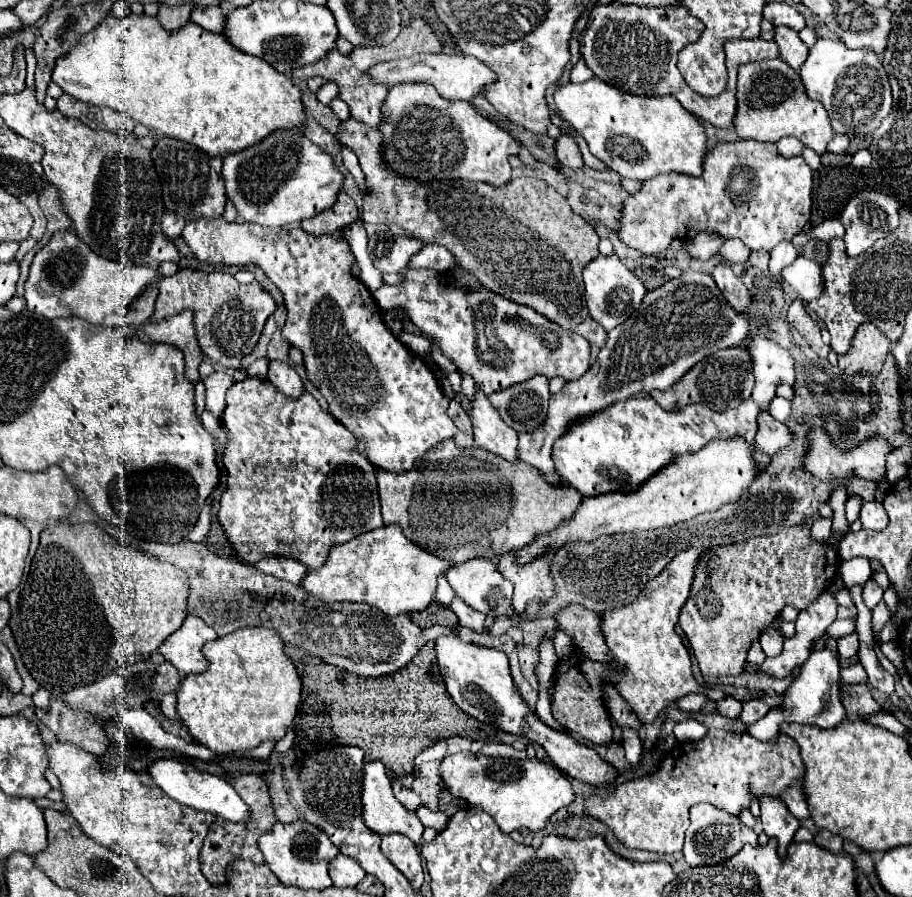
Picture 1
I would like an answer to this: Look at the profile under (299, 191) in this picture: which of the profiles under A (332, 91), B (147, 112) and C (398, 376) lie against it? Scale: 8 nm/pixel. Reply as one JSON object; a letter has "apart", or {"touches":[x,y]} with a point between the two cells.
{"A":"apart","B":{"touches":[262,139]},"C":{"touches":[266,226]}}

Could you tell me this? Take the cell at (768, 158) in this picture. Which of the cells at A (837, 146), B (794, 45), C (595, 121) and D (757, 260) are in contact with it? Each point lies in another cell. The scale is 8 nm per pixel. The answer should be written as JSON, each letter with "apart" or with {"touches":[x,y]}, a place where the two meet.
{"A":"apart","B":"apart","C":{"touches":[682,172]},"D":{"touches":[761,249]}}

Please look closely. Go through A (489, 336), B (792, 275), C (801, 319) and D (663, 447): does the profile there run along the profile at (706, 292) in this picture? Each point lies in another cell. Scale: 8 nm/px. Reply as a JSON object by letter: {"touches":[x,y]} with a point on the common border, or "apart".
{"A":{"touches":[581,376]},"B":"apart","C":"apart","D":{"touches":[580,418]}}

